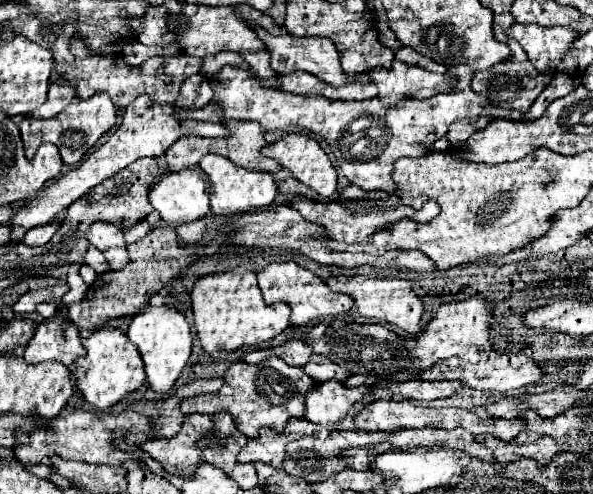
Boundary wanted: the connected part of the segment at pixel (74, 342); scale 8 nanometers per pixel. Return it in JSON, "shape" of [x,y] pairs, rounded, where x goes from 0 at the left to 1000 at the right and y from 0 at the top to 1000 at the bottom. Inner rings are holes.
{"shape":[[[93,636],[89,644],[62,660],[39,721],[46,737],[96,729],[116,745],[140,717],[143,717],[143,704],[137,700],[133,672],[126,672],[120,652],[113,652],[106,636]]]}

